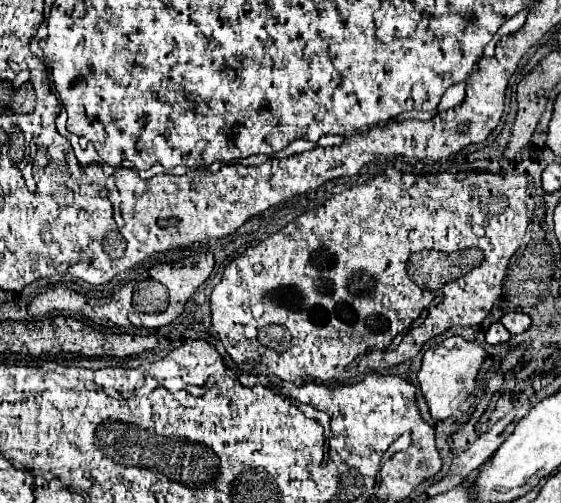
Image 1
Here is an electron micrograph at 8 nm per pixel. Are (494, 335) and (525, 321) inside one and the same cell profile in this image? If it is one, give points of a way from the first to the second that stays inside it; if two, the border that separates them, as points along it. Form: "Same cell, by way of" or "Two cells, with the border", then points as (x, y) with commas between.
Two cells, with the border (500, 321), (501, 324), (503, 324), (503, 326), (505, 326), (505, 328), (507, 328), (507, 330), (512, 335)

